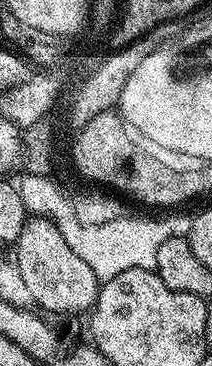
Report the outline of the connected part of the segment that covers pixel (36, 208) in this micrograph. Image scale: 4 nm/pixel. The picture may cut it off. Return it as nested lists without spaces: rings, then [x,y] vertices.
[[[22,174],[22,179],[16,180],[19,197],[23,197],[23,205],[30,216],[43,215],[51,219],[63,233],[63,241],[71,245],[71,250],[79,253],[83,261],[95,273],[98,281],[111,277],[119,277],[119,273],[127,273],[127,269],[153,270],[155,256],[159,253],[159,245],[175,234],[175,227],[169,219],[131,219],[124,217],[107,221],[106,224],[94,227],[82,227],[76,220],[72,209],[72,201],[68,194],[61,192],[47,175]]]

